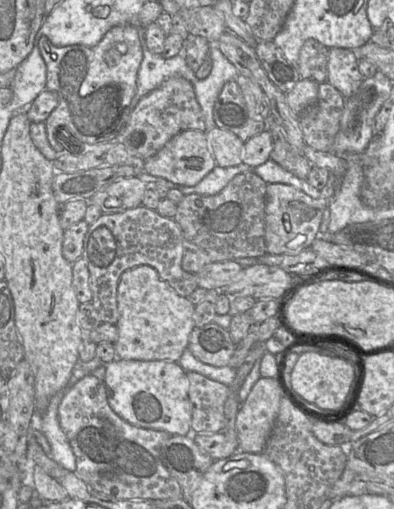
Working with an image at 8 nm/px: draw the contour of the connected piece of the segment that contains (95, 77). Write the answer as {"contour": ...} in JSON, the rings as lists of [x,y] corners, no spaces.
{"contour":[[[132,25],[112,27],[93,47],[84,45],[54,46],[51,42],[40,49],[46,63],[46,89],[58,95],[58,105],[46,119],[47,138],[58,153],[76,153],[83,148],[115,141],[125,128],[130,114],[131,101],[136,93],[137,75],[143,59],[138,29]]]}

